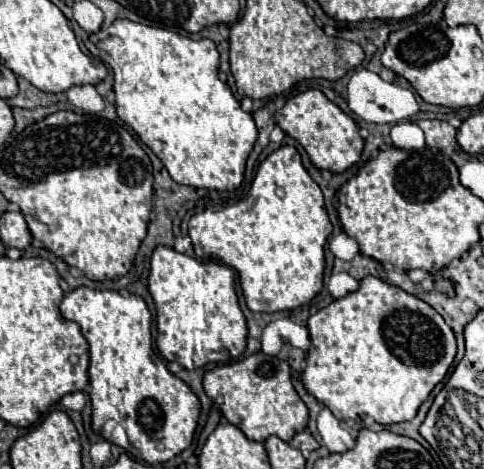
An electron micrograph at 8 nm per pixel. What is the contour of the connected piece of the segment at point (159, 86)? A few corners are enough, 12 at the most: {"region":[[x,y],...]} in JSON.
{"region":[[116,19],[84,45],[176,183],[242,185],[256,125],[214,41]]}

